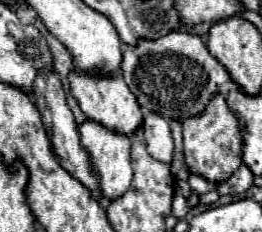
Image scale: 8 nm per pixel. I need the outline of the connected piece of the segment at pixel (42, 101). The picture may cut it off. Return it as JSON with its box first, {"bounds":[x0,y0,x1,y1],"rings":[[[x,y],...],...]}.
{"bounds":[32,70,102,200],"rings":[[[40,70],[36,74],[36,80],[34,80],[34,86],[32,86],[32,96],[34,96],[34,104],[36,108],[40,110],[42,114],[42,122],[44,122],[44,128],[50,136],[50,142],[52,142],[52,150],[60,162],[60,166],[70,174],[74,176],[76,180],[80,180],[86,188],[90,188],[92,196],[96,200],[102,198],[100,194],[100,182],[98,178],[92,174],[90,170],[90,160],[88,160],[88,154],[84,152],[82,144],[80,144],[80,136],[78,136],[78,130],[76,130],[76,122],[74,122],[74,116],[72,116],[72,110],[68,108],[66,104],[66,94],[62,90],[62,82],[60,82],[60,76],[56,70]]]}

